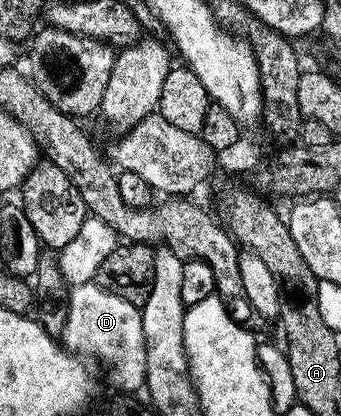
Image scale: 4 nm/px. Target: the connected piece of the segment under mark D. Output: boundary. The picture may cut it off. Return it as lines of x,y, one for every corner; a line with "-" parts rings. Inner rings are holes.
94,281
75,285
69,290
67,326
60,338
63,346
77,351
83,358
95,357
106,364
106,373
118,389
134,393
146,384
146,344
139,306
104,291

